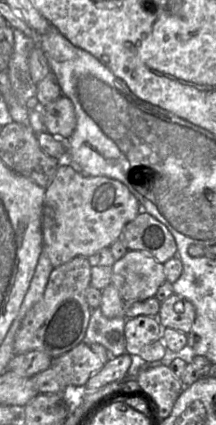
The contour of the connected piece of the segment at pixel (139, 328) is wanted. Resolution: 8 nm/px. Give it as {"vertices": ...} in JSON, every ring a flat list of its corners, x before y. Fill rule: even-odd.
{"vertices":[[158,315,126,319,124,333,126,353,135,360,137,369,164,362,169,352,163,342,163,330]]}

